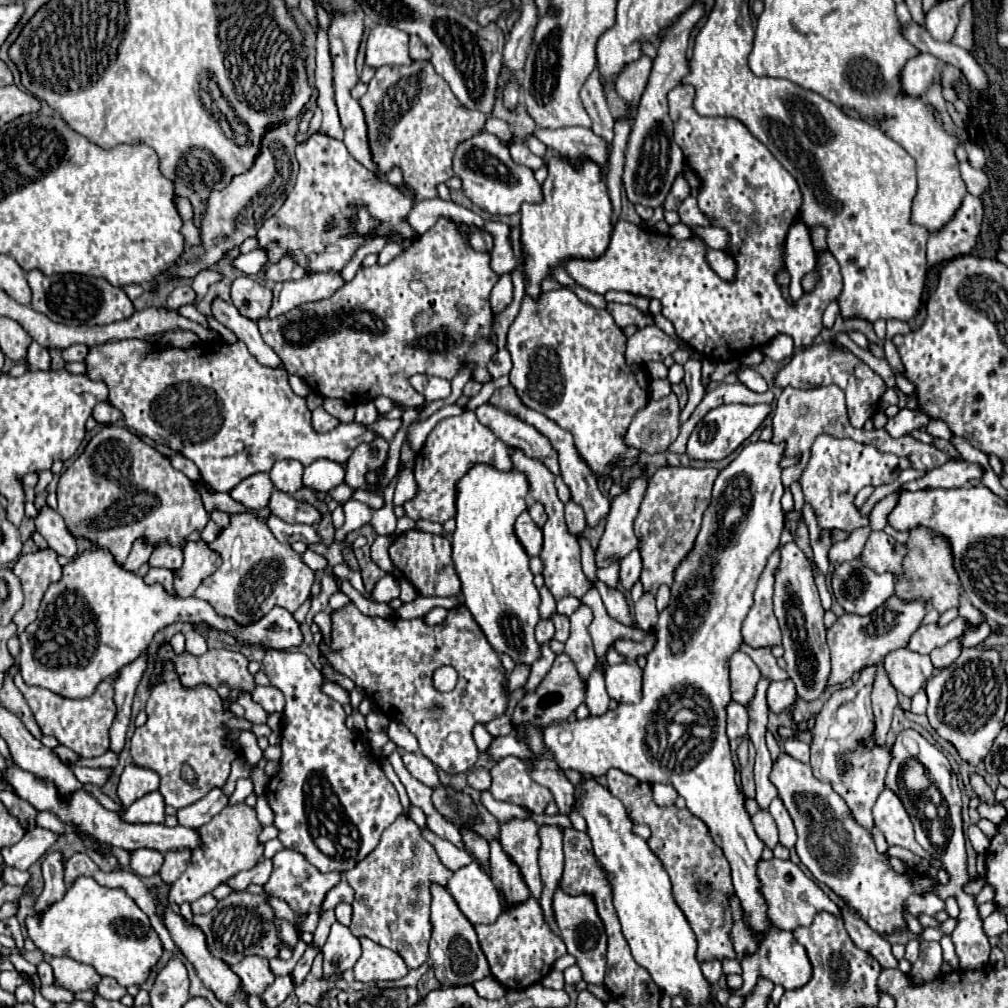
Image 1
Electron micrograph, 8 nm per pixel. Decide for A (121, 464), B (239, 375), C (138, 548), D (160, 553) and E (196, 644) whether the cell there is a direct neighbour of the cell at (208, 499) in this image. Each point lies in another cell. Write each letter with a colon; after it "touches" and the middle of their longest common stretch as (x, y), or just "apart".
A: touches (200, 498)
B: touches (220, 491)
C: apart
D: apart
E: apart

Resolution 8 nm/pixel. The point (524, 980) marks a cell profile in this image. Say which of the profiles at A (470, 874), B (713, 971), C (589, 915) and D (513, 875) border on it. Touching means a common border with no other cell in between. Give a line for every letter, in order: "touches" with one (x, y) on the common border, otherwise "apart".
A: touches (494, 921)
B: apart
C: touches (562, 941)
D: touches (518, 901)

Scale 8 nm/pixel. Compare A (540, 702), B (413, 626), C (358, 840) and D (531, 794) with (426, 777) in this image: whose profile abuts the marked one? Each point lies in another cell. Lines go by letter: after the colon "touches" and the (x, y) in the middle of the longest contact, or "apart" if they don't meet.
A: apart
B: touches (428, 759)
C: apart
D: apart

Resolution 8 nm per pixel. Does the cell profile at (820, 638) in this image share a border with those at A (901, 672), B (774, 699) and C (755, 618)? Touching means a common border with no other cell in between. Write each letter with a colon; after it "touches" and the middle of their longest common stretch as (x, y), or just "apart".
A: apart
B: touches (794, 686)
C: touches (773, 591)

